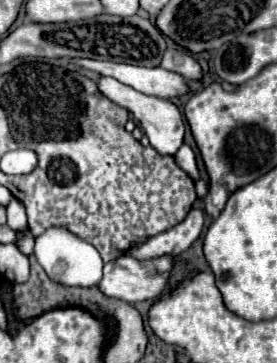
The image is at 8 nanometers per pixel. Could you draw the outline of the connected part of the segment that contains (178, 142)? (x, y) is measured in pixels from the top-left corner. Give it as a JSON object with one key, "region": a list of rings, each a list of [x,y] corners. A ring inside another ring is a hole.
{"region":[[[100,77],[98,89],[110,101],[114,101],[116,105],[128,109],[128,113],[134,115],[134,119],[140,123],[140,129],[148,137],[150,147],[154,147],[156,153],[160,153],[160,155],[176,155],[176,151],[184,143],[184,121],[182,121],[182,115],[180,115],[180,111],[178,111],[178,107],[174,103],[170,103],[168,99],[144,95],[144,93],[140,93],[140,91],[128,87],[128,85],[122,85],[120,81],[116,81],[112,77]]]}

